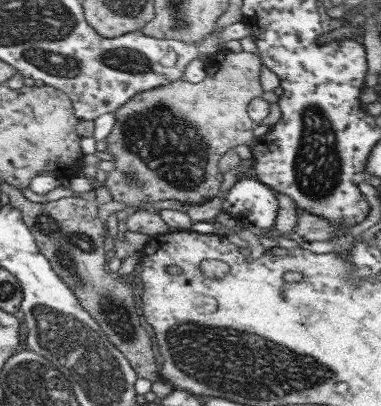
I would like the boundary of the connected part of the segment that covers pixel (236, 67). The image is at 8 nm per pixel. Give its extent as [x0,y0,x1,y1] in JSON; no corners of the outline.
[103,50,262,210]

